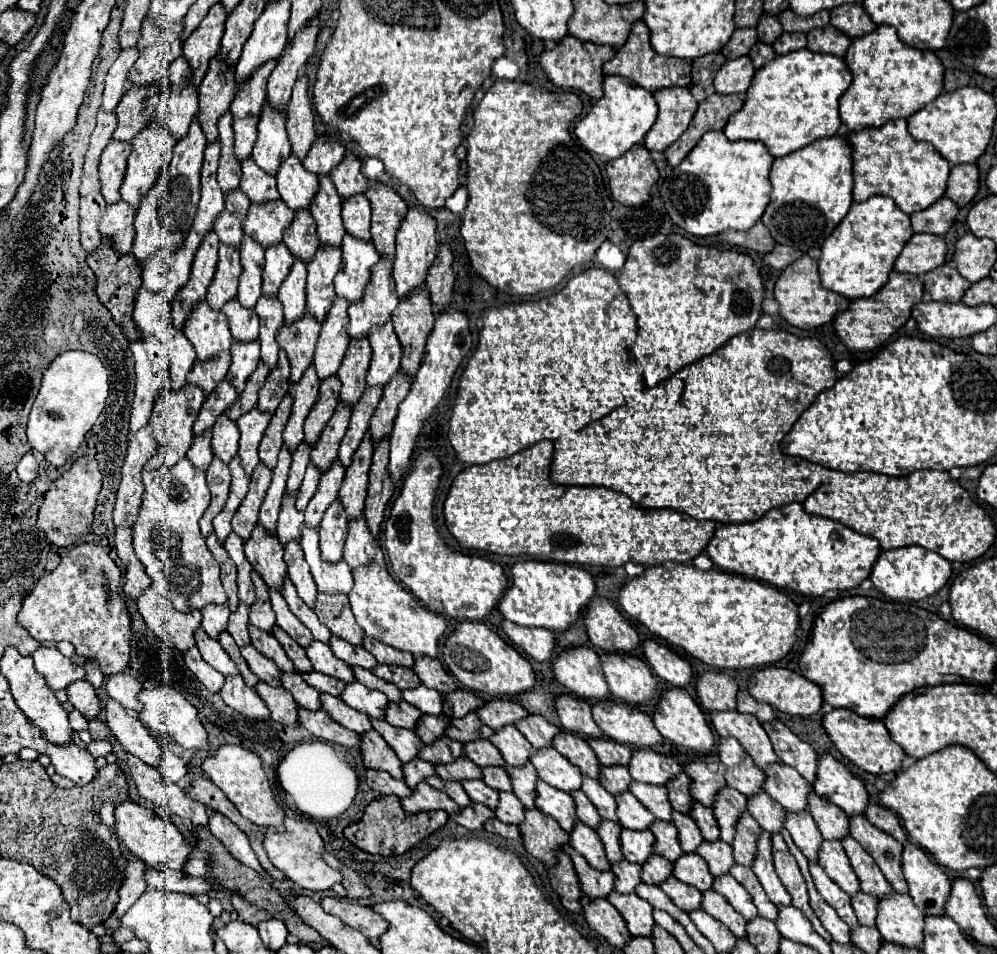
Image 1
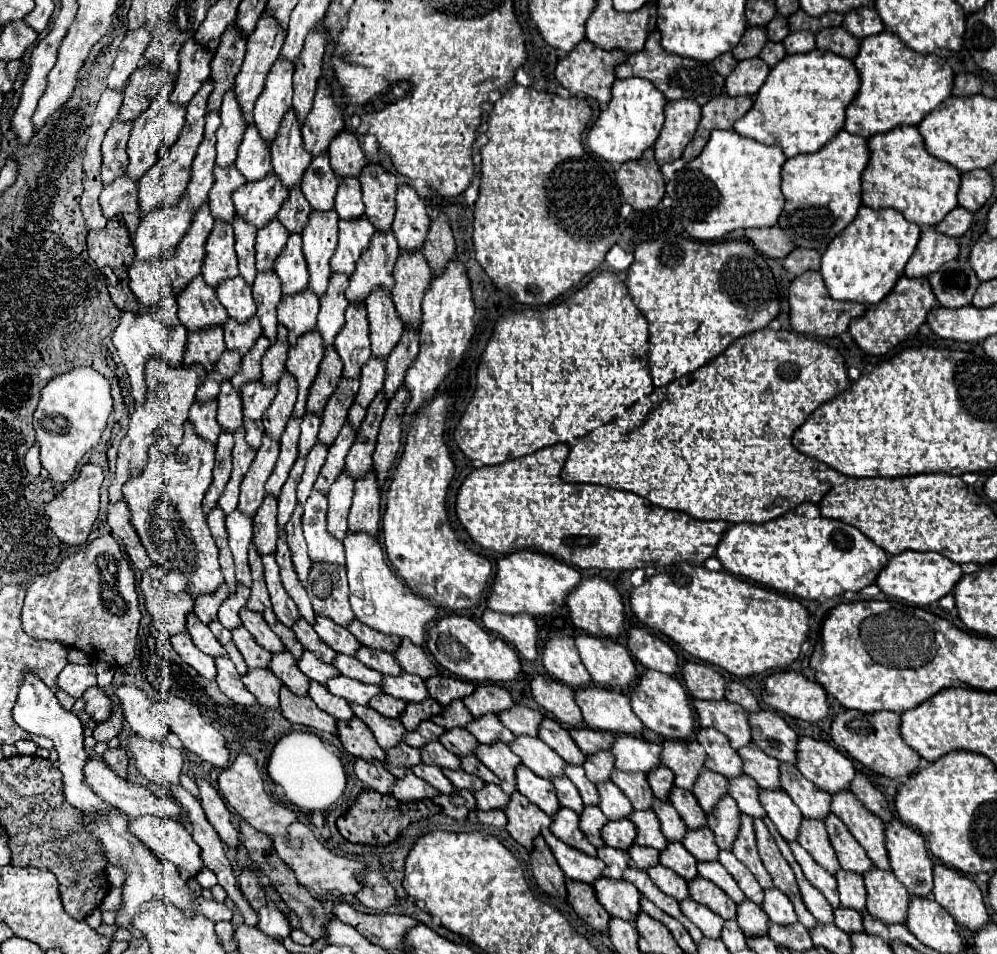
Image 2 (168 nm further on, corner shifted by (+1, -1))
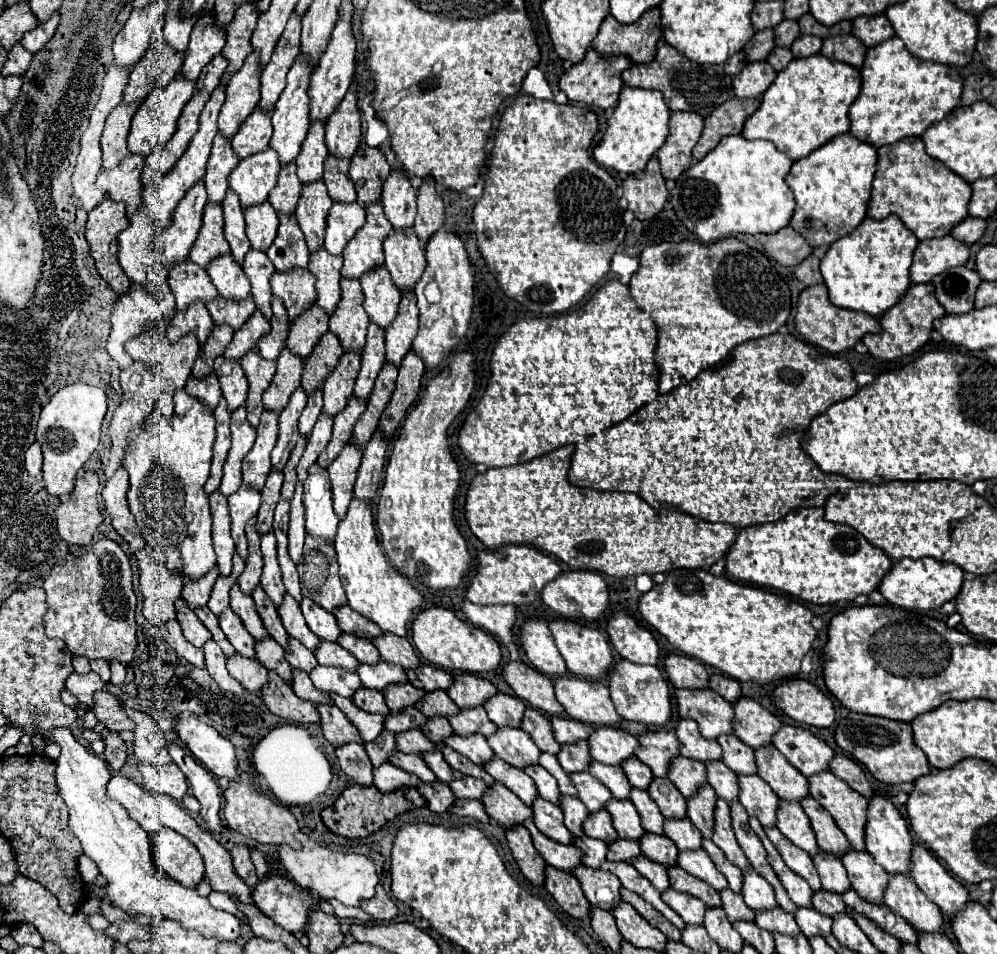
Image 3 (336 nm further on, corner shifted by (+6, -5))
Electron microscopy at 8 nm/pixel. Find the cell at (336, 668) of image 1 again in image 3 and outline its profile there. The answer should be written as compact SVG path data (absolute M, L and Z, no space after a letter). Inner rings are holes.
M284 594L284 602L278 608L278 614L282 618L282 624L286 628L286 632L290 636L294 636L296 640L300 640L308 650L316 650L320 644L320 638L316 638L316 634L312 634L304 622L304 616L300 614L300 604L290 596Z

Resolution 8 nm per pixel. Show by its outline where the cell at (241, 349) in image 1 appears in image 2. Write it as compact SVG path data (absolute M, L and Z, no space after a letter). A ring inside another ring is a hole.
M229 318L229 322L225 324L225 346L229 352L239 352L241 356L247 354L253 344L257 342L257 338L261 336L261 324L257 318L245 322L245 324L239 324L235 320Z

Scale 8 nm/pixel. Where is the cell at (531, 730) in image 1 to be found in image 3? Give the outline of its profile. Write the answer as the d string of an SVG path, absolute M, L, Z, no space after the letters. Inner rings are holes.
M494 694L484 702L484 710L488 712L488 718L496 726L520 726L522 714L524 714L524 702L510 696L510 694Z

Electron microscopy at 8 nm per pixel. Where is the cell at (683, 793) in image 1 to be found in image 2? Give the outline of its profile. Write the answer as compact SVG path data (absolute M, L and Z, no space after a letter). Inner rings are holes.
M661 766L661 768L653 770L653 774L647 776L655 798L669 802L669 794L671 794L671 788L673 788L673 778L675 776L673 776L673 772L667 766Z

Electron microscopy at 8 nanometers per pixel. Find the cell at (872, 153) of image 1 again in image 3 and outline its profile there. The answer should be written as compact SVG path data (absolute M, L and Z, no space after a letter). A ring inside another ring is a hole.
M904 138L896 144L878 148L878 170L868 202L868 216L884 220L890 214L896 214L918 240L942 238L968 216L968 202L972 198L970 188L972 186L966 180L930 158L920 138Z

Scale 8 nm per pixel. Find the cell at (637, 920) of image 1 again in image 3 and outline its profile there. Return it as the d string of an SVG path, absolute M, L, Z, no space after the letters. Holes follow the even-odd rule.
M580 864L576 870L572 870L572 874L580 882L590 904L610 910L616 902L622 900L620 892L618 892L620 880L614 874L604 872L600 868L588 868L584 864Z

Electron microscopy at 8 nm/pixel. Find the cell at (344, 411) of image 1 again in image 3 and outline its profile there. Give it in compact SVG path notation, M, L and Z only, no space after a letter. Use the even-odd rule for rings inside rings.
M342 354L340 362L324 380L324 408L322 412L328 416L336 416L344 410L348 398L354 392L354 382L360 370L360 354Z

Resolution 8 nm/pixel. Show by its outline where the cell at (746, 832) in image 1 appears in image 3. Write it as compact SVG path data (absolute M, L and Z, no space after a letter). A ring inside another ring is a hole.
M700 786L688 800L686 800L686 816L688 820L702 832L704 838L712 838L714 828L714 806L716 806L716 792L712 786Z

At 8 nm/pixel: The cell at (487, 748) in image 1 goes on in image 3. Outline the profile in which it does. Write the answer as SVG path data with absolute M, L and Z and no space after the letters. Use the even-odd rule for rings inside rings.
M436 716L436 718L428 718L424 722L424 728L420 728L434 744L444 742L444 738L448 738L452 734L452 726L444 716Z

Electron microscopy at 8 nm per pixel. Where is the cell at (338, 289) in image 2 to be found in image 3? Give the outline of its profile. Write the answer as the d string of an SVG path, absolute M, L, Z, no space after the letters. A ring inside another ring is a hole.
M324 248L314 250L310 254L308 268L316 276L316 304L332 314L340 302L342 256L328 254Z

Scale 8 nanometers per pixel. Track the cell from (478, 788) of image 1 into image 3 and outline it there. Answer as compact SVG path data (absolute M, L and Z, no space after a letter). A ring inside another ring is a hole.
M436 744L436 750L432 750L432 752L428 752L428 754L422 754L422 758L426 760L426 764L428 764L428 768L436 774L436 778L440 780L440 782L452 782L454 780L454 772L452 772L452 768L444 762L444 758L442 758L442 744Z

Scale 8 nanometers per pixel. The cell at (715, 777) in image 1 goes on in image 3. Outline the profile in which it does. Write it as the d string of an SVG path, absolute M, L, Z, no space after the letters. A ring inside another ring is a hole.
M658 730L658 732L646 732L642 736L638 736L640 746L636 748L636 758L642 760L654 776L658 778L666 778L670 760L674 756L678 756L678 738L674 734L674 730Z

